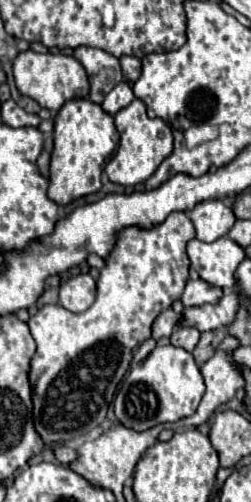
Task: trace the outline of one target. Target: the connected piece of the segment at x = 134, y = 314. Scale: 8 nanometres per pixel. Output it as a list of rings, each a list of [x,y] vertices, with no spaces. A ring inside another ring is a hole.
[[[181,211],[171,213],[171,215],[165,219],[165,223],[161,223],[161,225],[157,225],[157,227],[153,227],[153,229],[135,229],[135,227],[123,229],[123,233],[119,233],[119,237],[117,237],[117,243],[115,243],[113,251],[111,251],[109,257],[105,259],[105,267],[101,269],[101,277],[99,277],[99,281],[96,281],[97,295],[95,303],[93,303],[87,311],[83,311],[83,313],[71,313],[71,311],[67,311],[67,309],[61,307],[61,305],[43,305],[43,307],[37,311],[37,315],[33,315],[33,317],[29,319],[31,335],[33,335],[35,343],[37,343],[37,351],[35,351],[33,359],[31,359],[31,369],[29,369],[29,381],[31,381],[31,385],[33,385],[33,403],[35,403],[33,423],[35,423],[37,433],[39,433],[47,443],[65,443],[65,441],[71,441],[71,439],[79,439],[79,437],[87,435],[93,427],[101,425],[101,421],[105,419],[107,409],[109,409],[109,405],[111,405],[111,401],[113,401],[117,383],[123,379],[125,371],[129,369],[129,363],[131,363],[131,359],[133,359],[135,349],[137,349],[145,339],[151,337],[151,325],[153,325],[155,317],[157,317],[163,309],[169,309],[171,303],[173,303],[175,299],[179,299],[181,293],[183,293],[183,287],[185,287],[187,277],[189,277],[189,257],[187,257],[187,253],[185,253],[185,245],[187,245],[187,241],[191,241],[193,237],[195,237],[195,227],[193,227],[191,219],[187,217],[187,213],[181,213]]]

